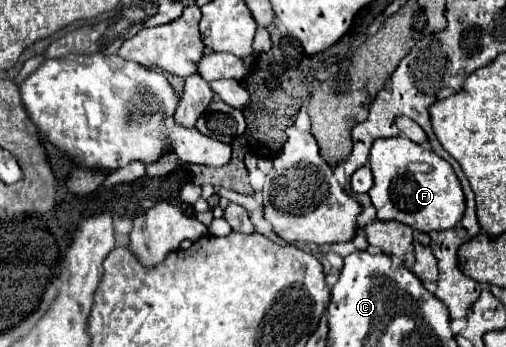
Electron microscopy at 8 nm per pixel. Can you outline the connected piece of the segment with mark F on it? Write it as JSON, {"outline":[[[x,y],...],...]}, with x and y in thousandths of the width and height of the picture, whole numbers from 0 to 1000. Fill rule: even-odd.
{"outline":[[[794,386],[783,398],[751,398],[735,415],[731,490],[739,501],[739,536],[727,559],[751,634],[783,634],[826,669],[870,669],[897,657],[917,617],[917,553],[893,478]],[[810,467],[842,467],[850,496],[814,501],[806,496]]]}

